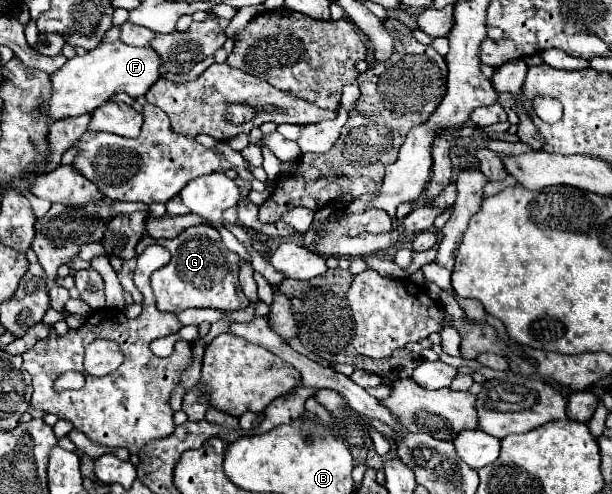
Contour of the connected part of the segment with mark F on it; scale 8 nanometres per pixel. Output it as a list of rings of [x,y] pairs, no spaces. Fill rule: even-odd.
[[[119,39],[113,43],[101,43],[99,47],[87,51],[83,57],[75,55],[57,73],[51,75],[53,97],[49,101],[49,107],[41,109],[39,115],[51,115],[51,121],[57,121],[63,117],[93,113],[97,107],[107,103],[107,99],[121,91],[133,99],[139,99],[159,79],[161,65],[161,57],[151,47],[135,47]]]

